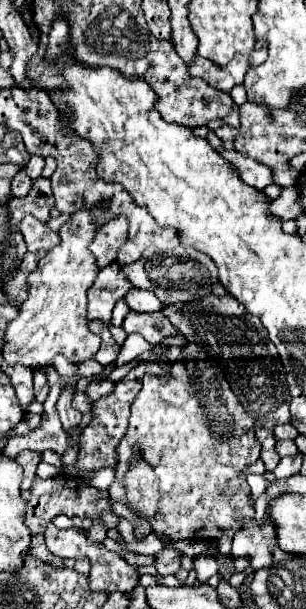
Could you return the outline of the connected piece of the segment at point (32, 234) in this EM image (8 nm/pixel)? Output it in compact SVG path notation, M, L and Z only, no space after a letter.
M26 216L18 230L22 232L26 244L28 244L28 252L40 252L40 250L52 250L58 242L60 236L56 232L52 232L44 222L36 220L34 216Z

